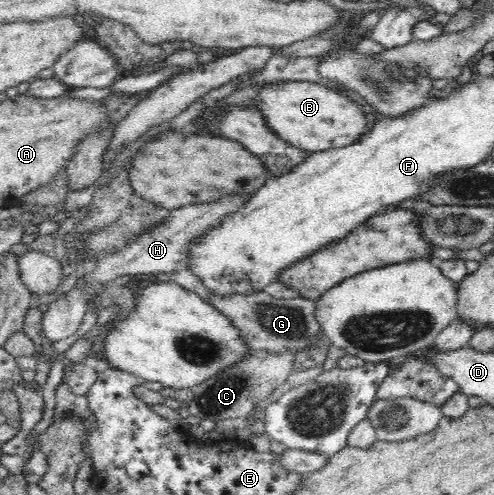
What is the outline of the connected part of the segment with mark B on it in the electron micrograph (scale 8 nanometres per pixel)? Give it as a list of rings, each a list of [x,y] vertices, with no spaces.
[[[281,81],[258,92],[257,109],[281,140],[309,153],[355,144],[366,132],[364,110],[340,93],[312,81]]]

